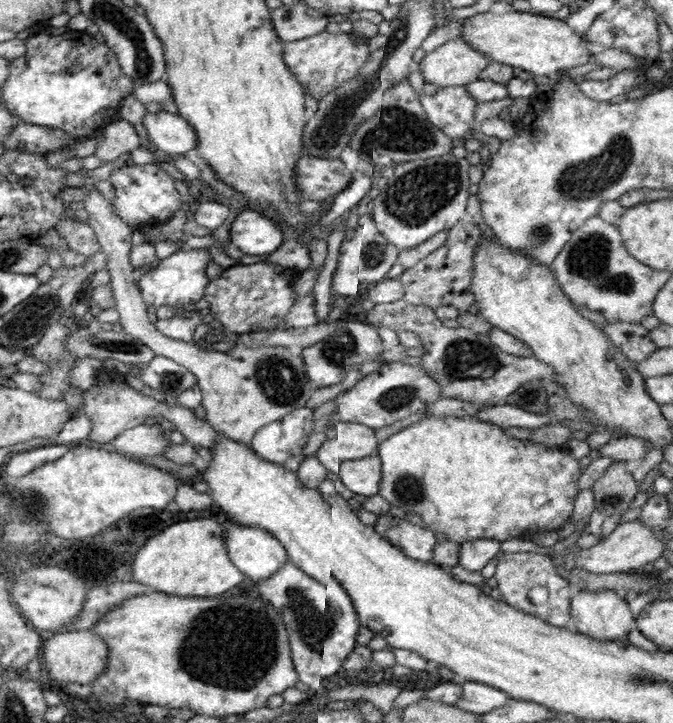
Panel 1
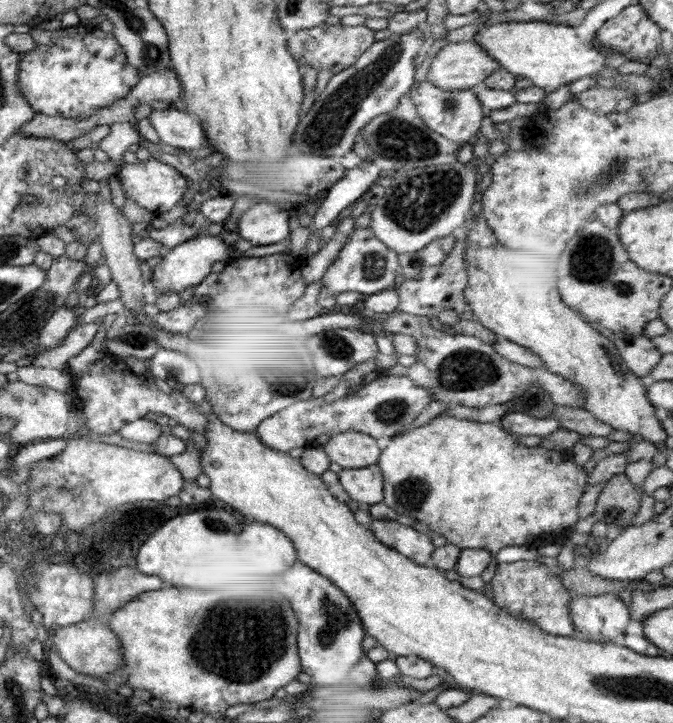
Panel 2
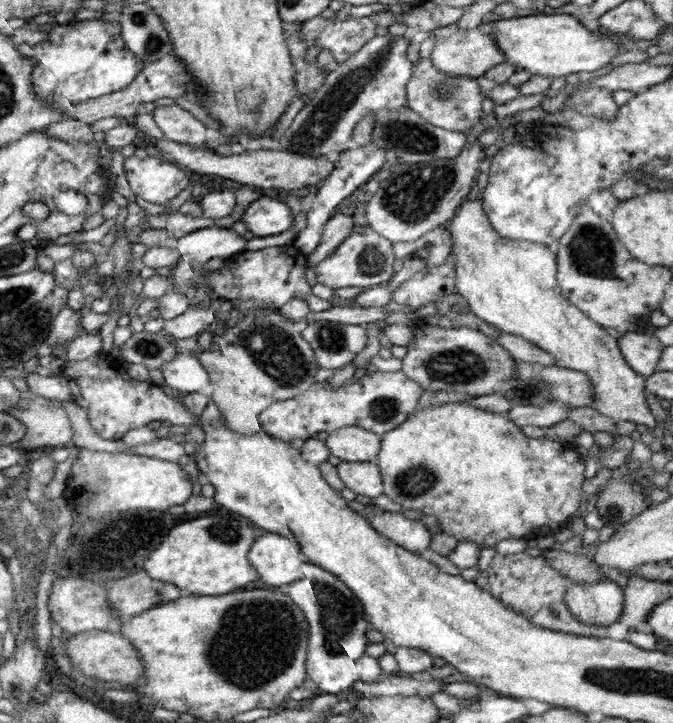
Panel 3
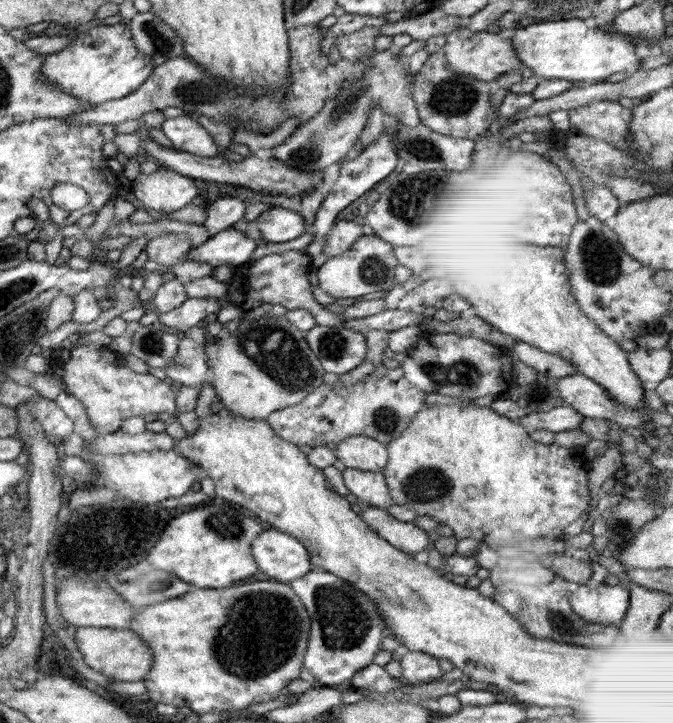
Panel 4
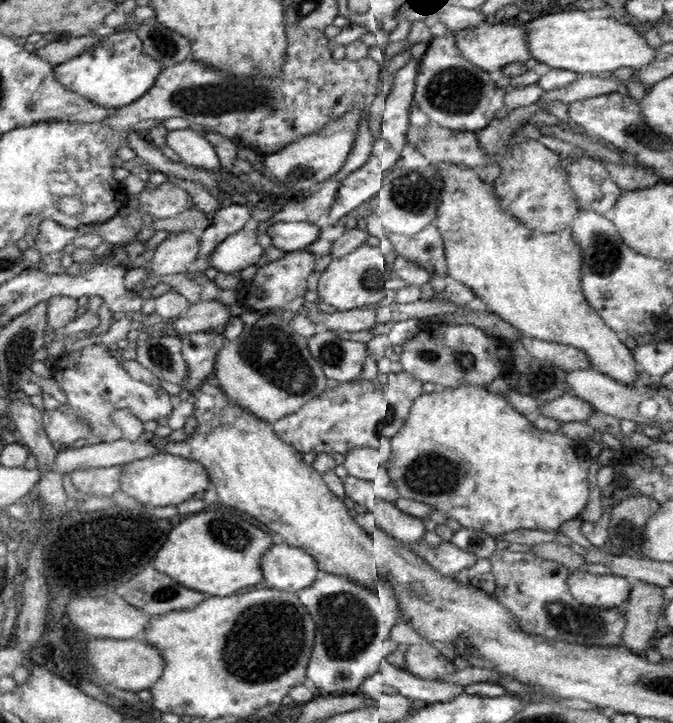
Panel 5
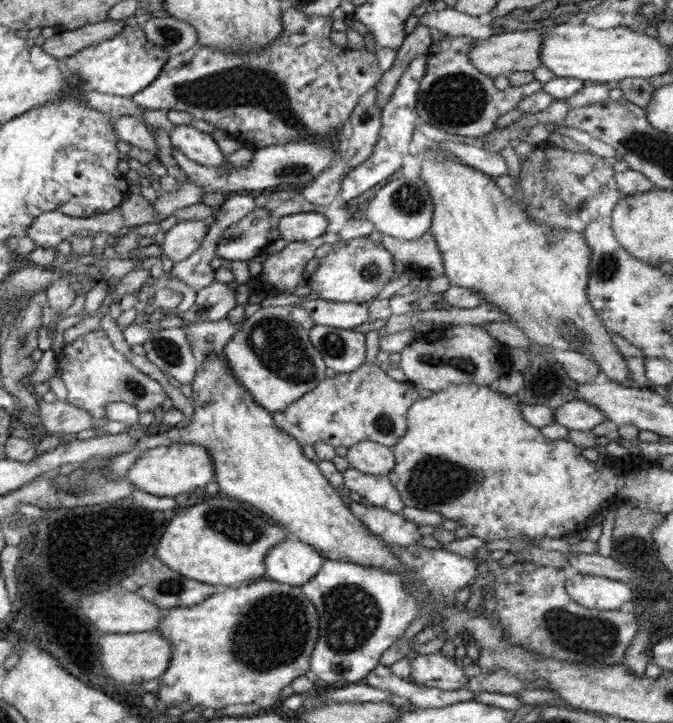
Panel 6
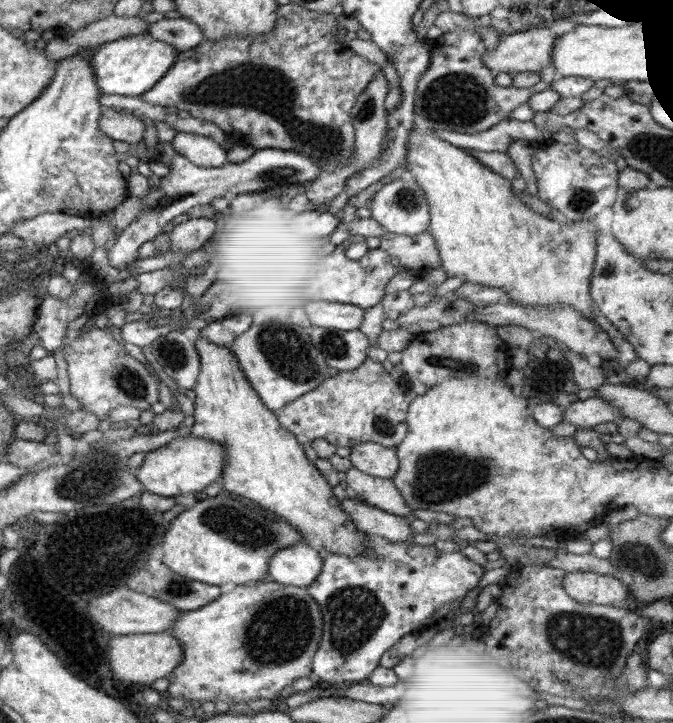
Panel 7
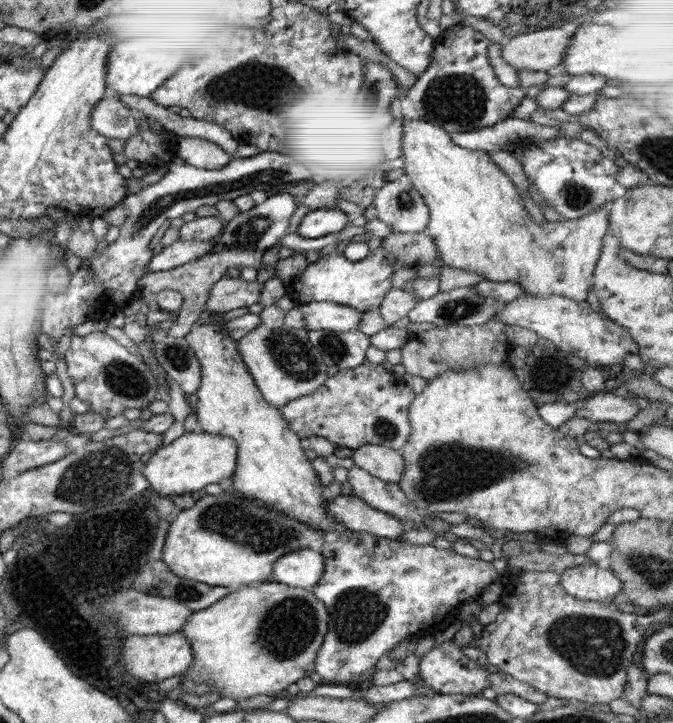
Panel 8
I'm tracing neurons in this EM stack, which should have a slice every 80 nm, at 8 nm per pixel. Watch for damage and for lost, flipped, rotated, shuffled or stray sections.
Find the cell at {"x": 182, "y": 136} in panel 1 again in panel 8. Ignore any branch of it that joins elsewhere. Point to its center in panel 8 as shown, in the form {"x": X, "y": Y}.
{"x": 200, "y": 153}

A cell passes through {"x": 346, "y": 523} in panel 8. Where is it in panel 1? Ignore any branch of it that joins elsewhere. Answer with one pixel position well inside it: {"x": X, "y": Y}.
{"x": 418, "y": 543}

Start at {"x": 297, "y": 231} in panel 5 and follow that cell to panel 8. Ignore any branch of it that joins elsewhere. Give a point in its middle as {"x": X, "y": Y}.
{"x": 315, "y": 224}

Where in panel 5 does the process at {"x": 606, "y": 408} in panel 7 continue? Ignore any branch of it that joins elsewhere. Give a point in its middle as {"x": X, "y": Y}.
{"x": 569, "y": 409}

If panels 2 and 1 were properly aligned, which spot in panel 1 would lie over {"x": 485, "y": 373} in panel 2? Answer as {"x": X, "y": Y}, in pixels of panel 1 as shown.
{"x": 486, "y": 365}

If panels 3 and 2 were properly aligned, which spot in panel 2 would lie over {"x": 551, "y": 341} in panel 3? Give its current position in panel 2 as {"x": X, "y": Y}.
{"x": 555, "y": 348}

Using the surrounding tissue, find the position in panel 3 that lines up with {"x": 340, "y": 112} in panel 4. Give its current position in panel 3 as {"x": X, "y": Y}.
{"x": 336, "y": 105}

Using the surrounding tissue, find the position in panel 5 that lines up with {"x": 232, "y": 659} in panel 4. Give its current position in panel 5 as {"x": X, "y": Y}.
{"x": 232, "y": 667}

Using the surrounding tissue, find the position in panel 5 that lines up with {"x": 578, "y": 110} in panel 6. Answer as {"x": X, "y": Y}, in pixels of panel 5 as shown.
{"x": 578, "y": 102}

